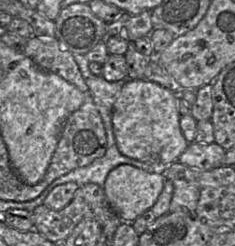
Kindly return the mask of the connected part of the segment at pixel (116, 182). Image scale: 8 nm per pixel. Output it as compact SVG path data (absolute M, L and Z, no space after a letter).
M122 164L110 171L103 188L108 203L122 222L133 222L156 203L165 180L167 179L161 173L149 173L132 165Z

